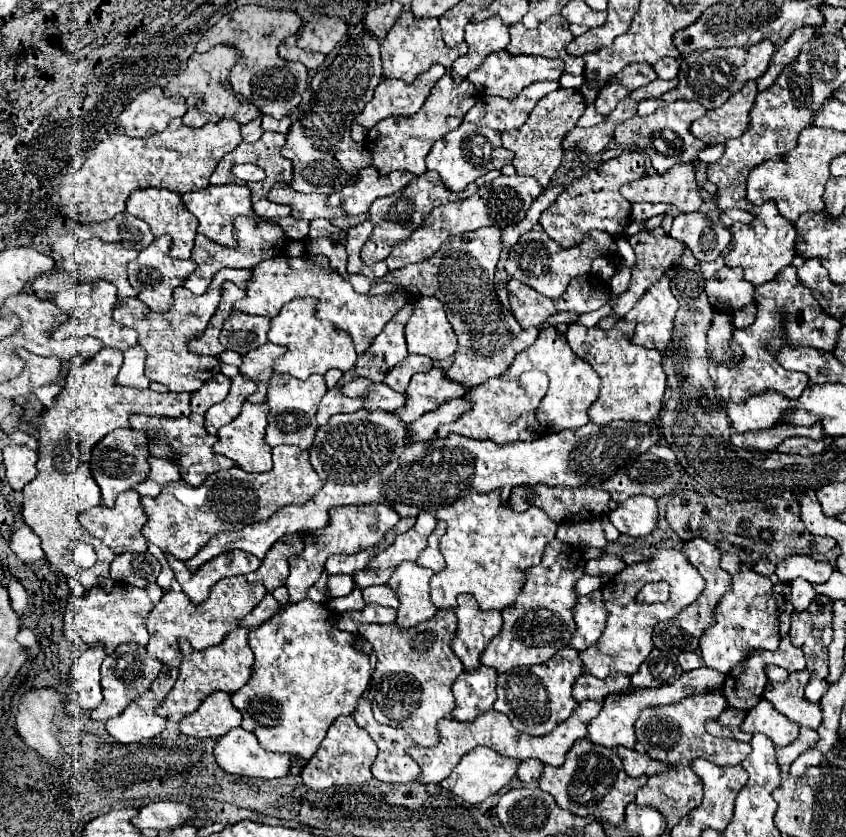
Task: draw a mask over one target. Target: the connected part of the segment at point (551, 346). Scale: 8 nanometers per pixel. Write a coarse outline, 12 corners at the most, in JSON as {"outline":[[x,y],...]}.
{"outline":[[540,331],[502,379],[544,371],[544,433],[578,429],[600,377],[564,335]]}

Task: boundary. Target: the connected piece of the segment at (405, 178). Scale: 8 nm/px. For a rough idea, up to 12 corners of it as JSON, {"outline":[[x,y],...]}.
{"outline":[[374,167],[354,175],[328,197],[346,215],[368,213],[378,197],[402,191],[408,171],[379,175]]}

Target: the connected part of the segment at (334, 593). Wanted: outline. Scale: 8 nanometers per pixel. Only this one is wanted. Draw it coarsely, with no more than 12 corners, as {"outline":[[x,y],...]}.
{"outline":[[330,575],[328,599],[350,595],[354,579],[348,575]]}

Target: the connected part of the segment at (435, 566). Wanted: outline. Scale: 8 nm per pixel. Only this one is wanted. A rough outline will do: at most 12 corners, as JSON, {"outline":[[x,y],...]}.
{"outline":[[438,521],[428,537],[426,549],[420,551],[418,565],[434,573],[446,567],[438,549],[446,523]]}

